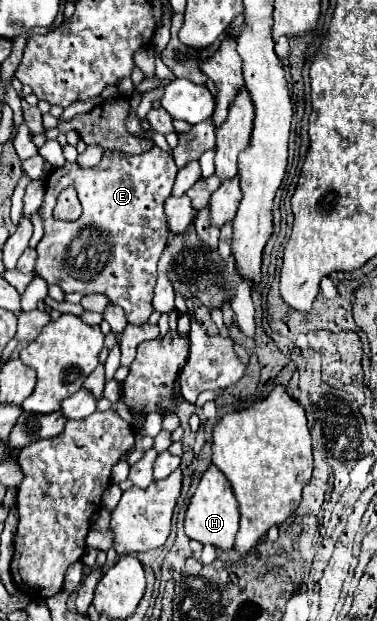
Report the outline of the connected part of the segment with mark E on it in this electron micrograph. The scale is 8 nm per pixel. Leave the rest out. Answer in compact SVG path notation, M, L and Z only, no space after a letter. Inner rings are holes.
M157 146L143 154L105 150L101 162L93 168L81 168L77 162L65 162L61 168L53 168L45 180L45 198L39 208L45 234L37 244L37 274L47 284L57 284L63 292L105 294L107 298L111 298L111 304L117 304L125 310L129 324L145 324L153 312L151 300L157 280L157 262L167 242L167 218L163 212L163 202L167 200L167 196L171 196L175 176L177 166L173 162L173 156ZM69 184L73 184L77 190L83 214L79 220L61 222L53 218L53 208L59 192L65 190Z

